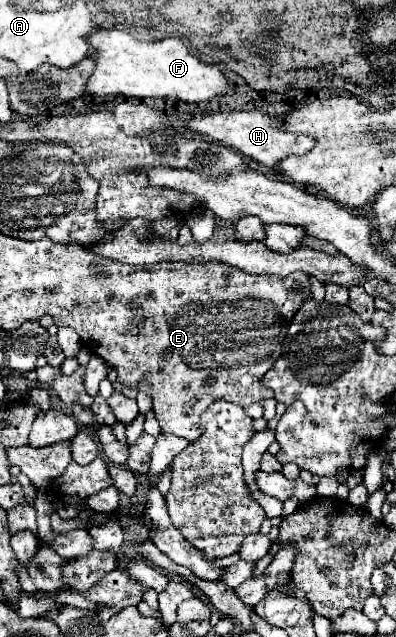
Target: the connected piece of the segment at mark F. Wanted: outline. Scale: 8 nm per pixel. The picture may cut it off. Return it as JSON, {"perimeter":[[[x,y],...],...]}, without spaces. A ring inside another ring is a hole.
{"perimeter":[[[101,29],[95,31],[89,37],[91,45],[97,47],[97,53],[93,53],[93,57],[97,59],[97,67],[87,83],[87,93],[91,95],[127,95],[127,97],[157,97],[157,99],[179,99],[185,103],[205,103],[211,101],[213,97],[223,95],[231,81],[229,77],[221,71],[219,63],[205,63],[201,61],[187,45],[181,37],[165,37],[159,41],[141,41],[137,37],[133,37],[127,31],[119,31],[119,29]]]}

